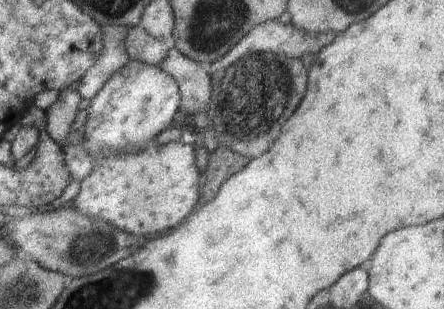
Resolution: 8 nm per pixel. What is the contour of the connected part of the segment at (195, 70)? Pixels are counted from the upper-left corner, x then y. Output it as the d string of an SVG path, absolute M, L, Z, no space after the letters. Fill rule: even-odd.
M170 44L166 58L164 58L158 66L164 70L166 74L170 74L178 83L182 110L185 110L189 115L188 124L193 117L196 116L196 114L200 114L200 112L213 112L212 98L210 98L210 96L212 96L213 87L211 85L211 78L209 73L204 71L198 62L190 60L190 58L184 56L174 45Z

